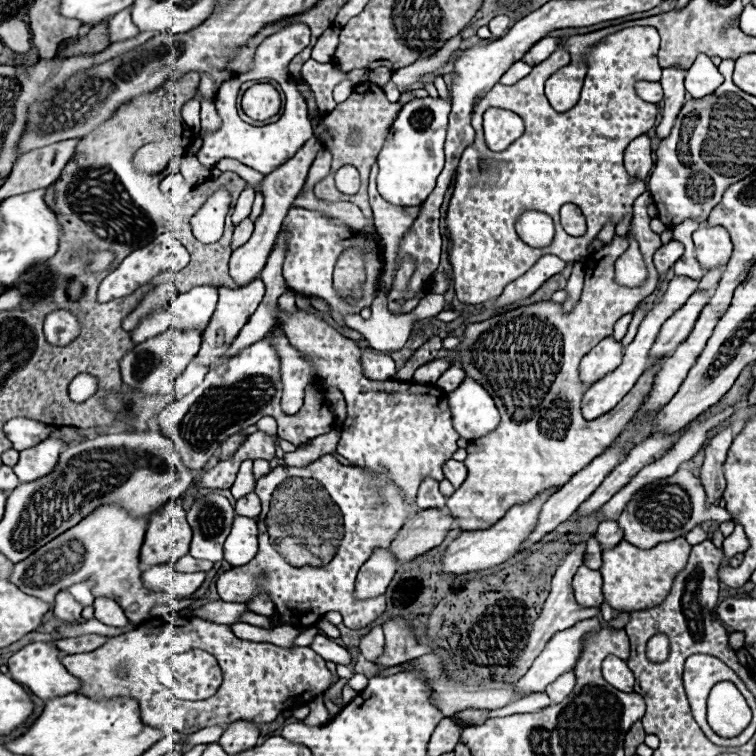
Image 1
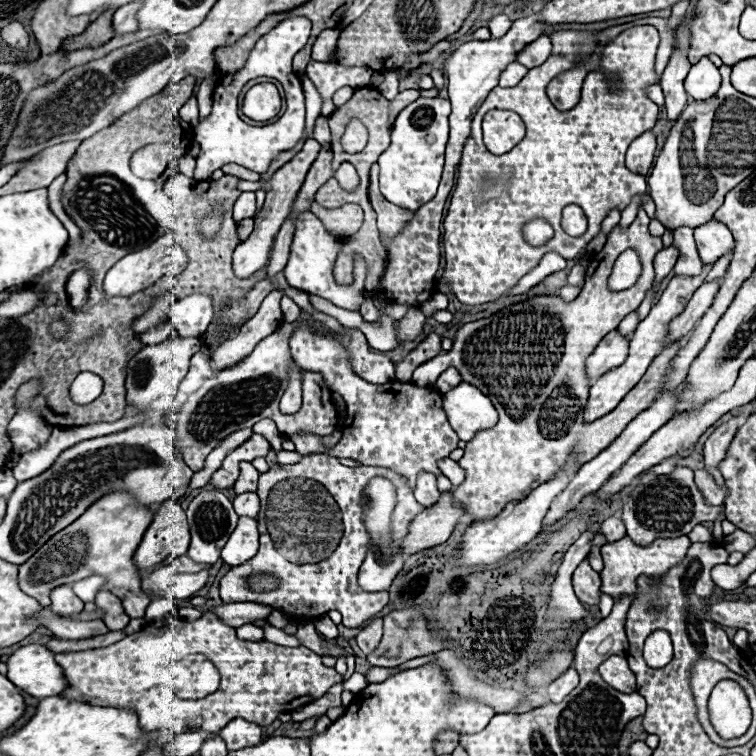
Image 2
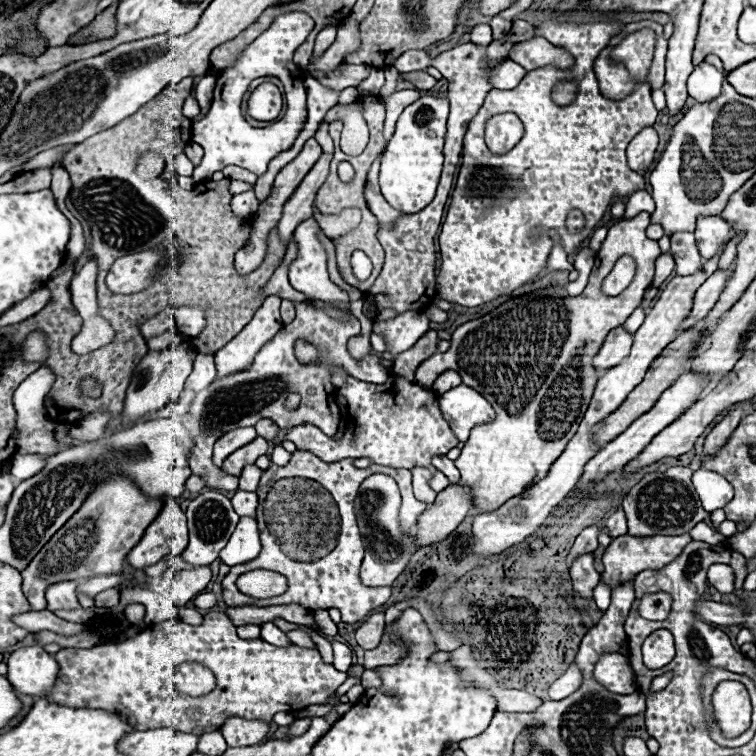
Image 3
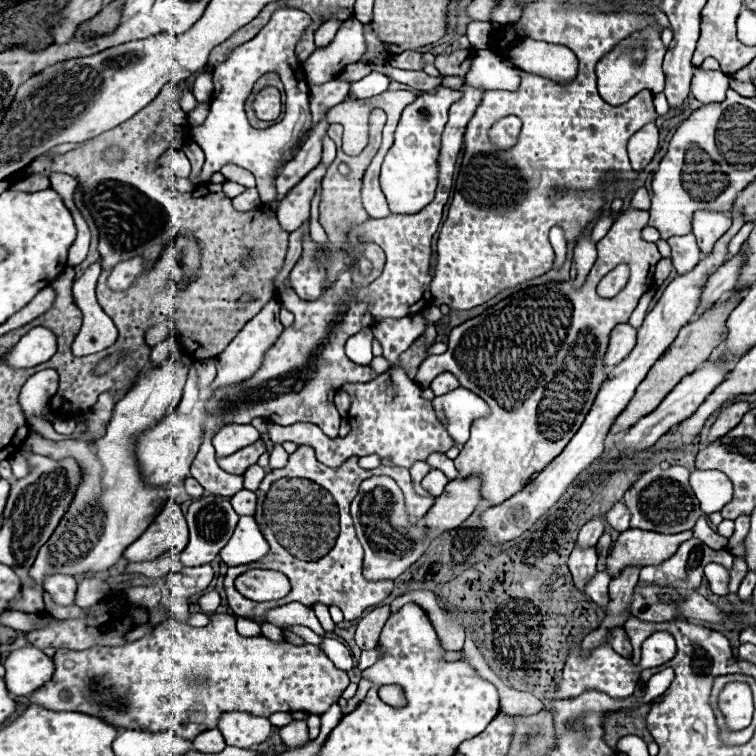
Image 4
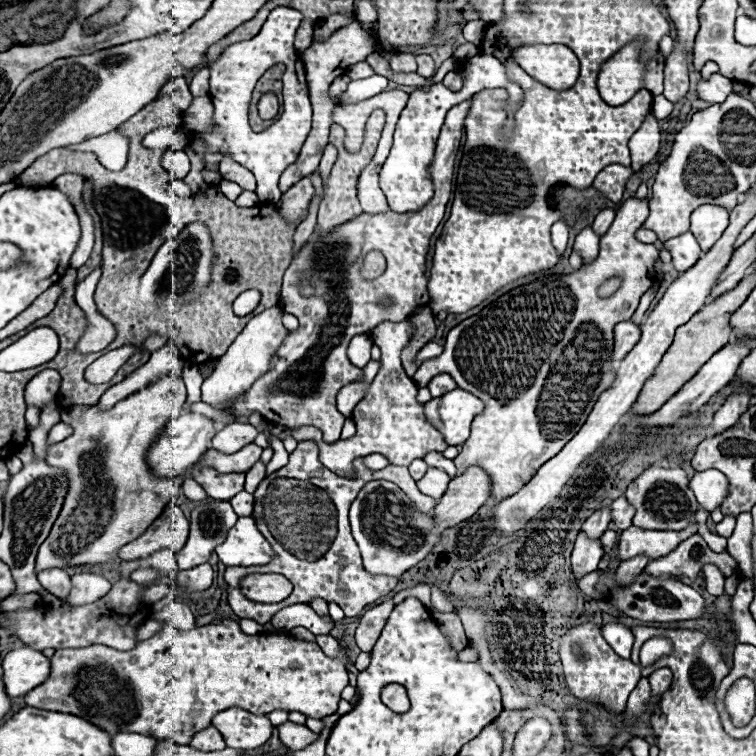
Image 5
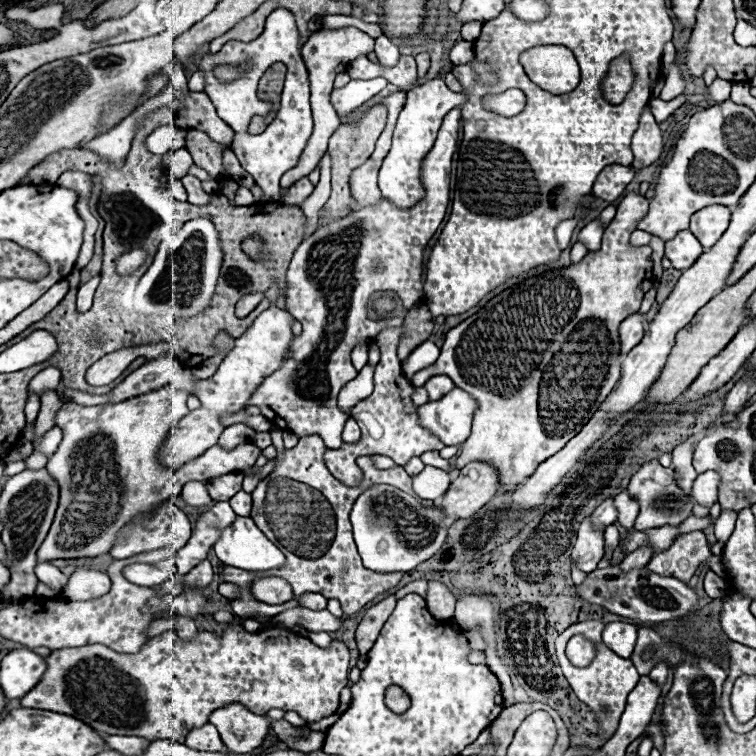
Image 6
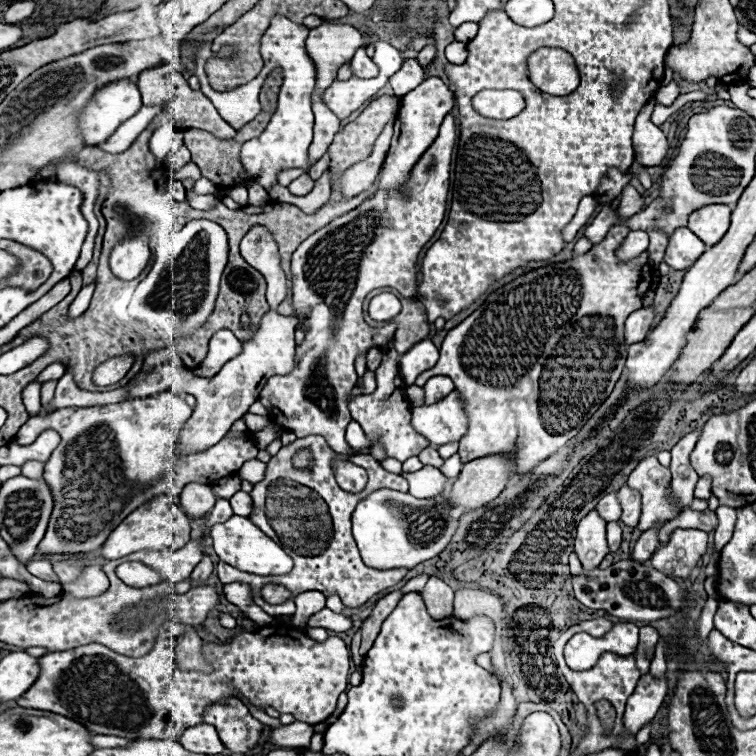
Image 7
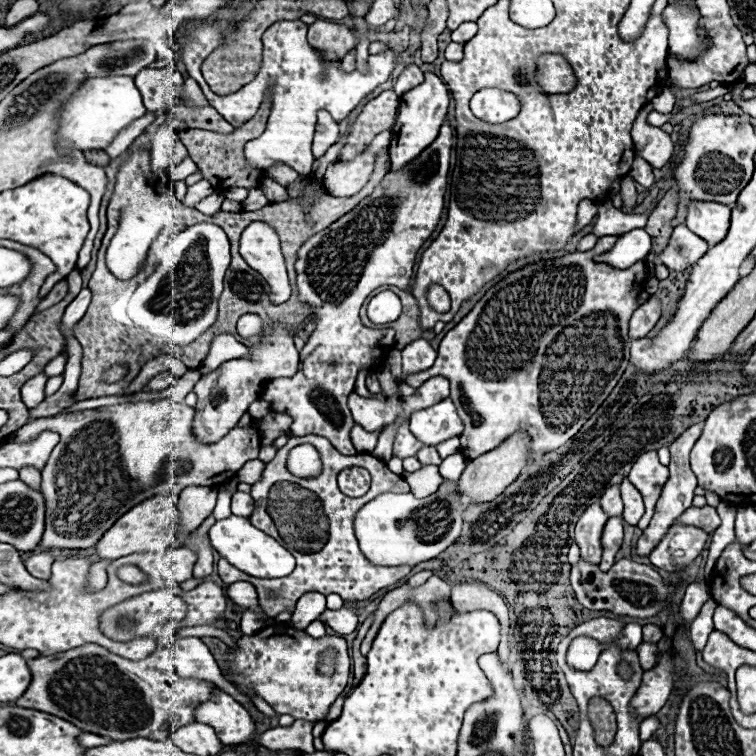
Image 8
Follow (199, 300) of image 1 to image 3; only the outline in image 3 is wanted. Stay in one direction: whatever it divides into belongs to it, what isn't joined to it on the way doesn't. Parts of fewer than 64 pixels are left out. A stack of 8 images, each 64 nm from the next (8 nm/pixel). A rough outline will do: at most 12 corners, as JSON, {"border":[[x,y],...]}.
{"border":[[172,308],[184,340],[204,330],[202,308]]}

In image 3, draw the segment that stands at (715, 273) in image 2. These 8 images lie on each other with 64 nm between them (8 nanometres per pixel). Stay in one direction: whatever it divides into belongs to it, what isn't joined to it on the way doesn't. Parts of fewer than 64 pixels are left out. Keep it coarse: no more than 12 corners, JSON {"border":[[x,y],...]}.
{"border":[[732,238],[730,244],[724,248],[718,270],[728,270],[728,266],[736,258],[736,242]]}

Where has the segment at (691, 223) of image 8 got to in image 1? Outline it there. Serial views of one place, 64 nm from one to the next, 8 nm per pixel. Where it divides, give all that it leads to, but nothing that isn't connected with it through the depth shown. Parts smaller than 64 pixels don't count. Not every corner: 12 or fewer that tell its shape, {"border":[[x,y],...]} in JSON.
{"border":[[722,226],[694,232],[704,270],[728,264],[732,242]]}

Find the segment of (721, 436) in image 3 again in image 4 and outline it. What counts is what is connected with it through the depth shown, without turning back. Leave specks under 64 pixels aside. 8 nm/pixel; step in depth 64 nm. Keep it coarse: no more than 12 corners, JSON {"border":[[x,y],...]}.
{"border":[[744,400],[728,406],[712,424],[708,444],[726,436],[748,412]]}

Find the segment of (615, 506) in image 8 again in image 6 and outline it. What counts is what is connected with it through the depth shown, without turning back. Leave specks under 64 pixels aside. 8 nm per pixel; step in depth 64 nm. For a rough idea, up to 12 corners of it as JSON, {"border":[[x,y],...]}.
{"border":[[608,498],[594,510],[592,526],[604,530],[616,522],[614,500]]}

